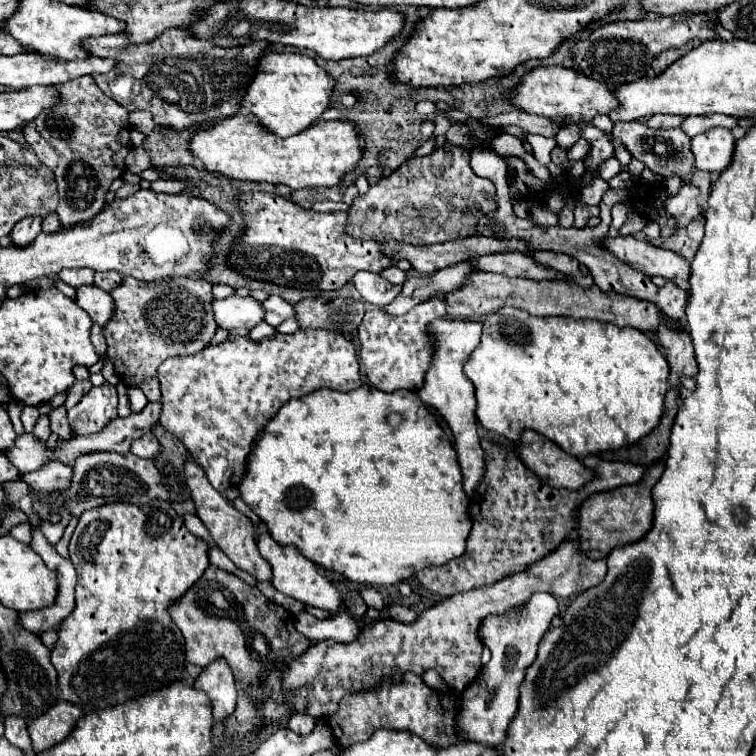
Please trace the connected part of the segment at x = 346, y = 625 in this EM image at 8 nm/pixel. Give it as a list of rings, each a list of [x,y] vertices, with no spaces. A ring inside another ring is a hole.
[[[303,611],[295,619],[295,627],[299,633],[309,637],[311,641],[353,641],[357,637],[357,629],[361,629],[361,621],[357,617],[349,617],[349,613],[333,615],[329,619],[317,619],[315,615]]]

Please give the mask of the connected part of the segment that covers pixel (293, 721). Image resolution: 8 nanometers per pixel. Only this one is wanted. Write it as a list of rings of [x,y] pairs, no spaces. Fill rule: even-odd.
[[[293,713],[293,717],[289,719],[289,729],[299,733],[299,735],[309,733],[313,729],[313,725],[315,725],[315,719],[305,715],[305,713]]]

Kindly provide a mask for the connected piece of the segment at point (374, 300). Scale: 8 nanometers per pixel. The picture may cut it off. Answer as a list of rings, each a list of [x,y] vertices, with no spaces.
[[[357,273],[353,277],[353,285],[367,303],[377,305],[377,307],[389,305],[401,291],[399,285],[393,285],[393,283],[385,281],[377,273]]]

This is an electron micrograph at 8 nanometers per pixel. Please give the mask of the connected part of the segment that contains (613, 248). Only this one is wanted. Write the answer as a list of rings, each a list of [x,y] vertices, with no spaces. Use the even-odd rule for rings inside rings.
[[[619,235],[613,239],[605,237],[605,249],[609,249],[609,253],[613,253],[617,259],[625,261],[633,269],[647,273],[649,277],[661,275],[667,281],[675,281],[687,279],[691,271],[689,263],[681,255],[661,249],[647,239],[637,239],[633,235]]]

